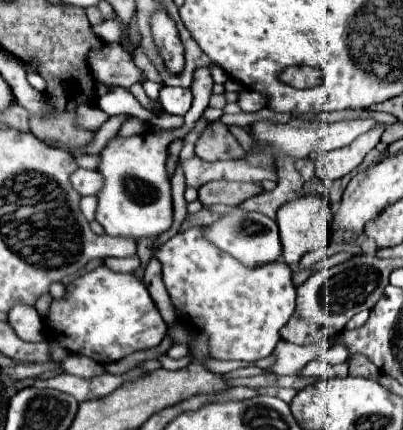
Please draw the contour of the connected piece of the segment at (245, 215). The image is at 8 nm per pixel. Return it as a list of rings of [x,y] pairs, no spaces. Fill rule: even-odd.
[[[240,207],[230,209],[220,221],[210,225],[208,231],[206,231],[206,237],[214,245],[218,245],[222,251],[230,253],[232,257],[236,257],[240,263],[244,263],[248,267],[268,263],[268,261],[276,261],[282,255],[280,233],[278,233],[276,221],[272,221],[270,217],[266,217],[262,213],[250,213],[250,211],[244,211]]]

